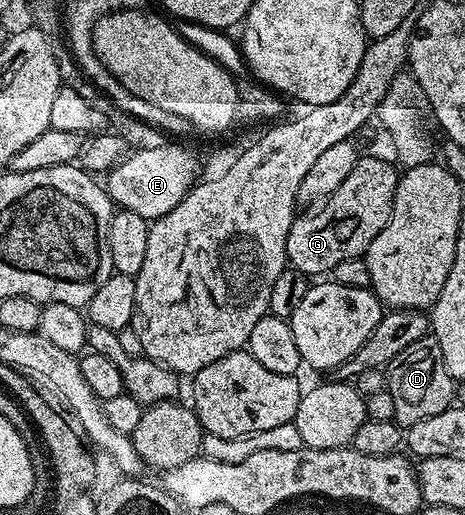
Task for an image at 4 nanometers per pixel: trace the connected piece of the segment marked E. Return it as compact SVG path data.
M163 141L160 147L135 150L105 175L105 186L116 208L137 213L137 217L154 221L165 217L190 193L201 175L201 159L179 141Z

